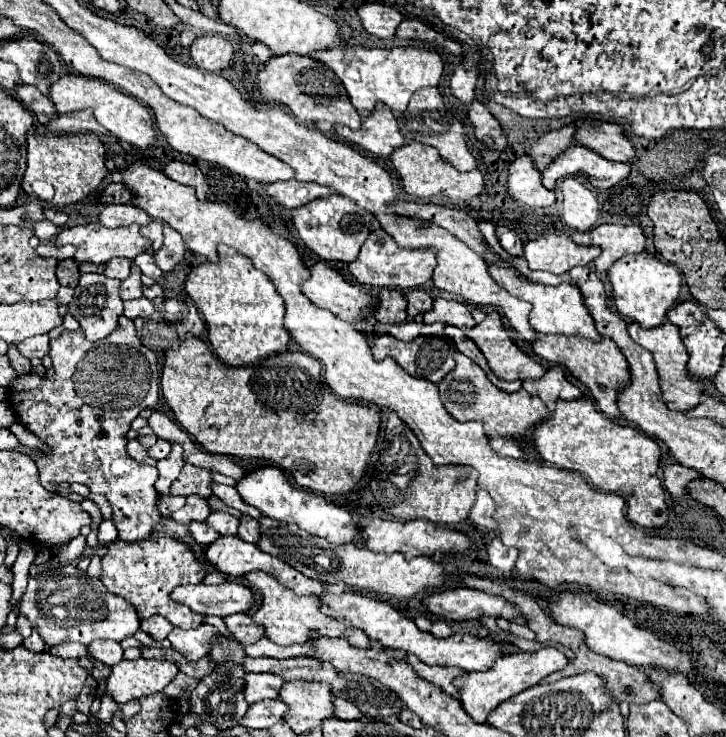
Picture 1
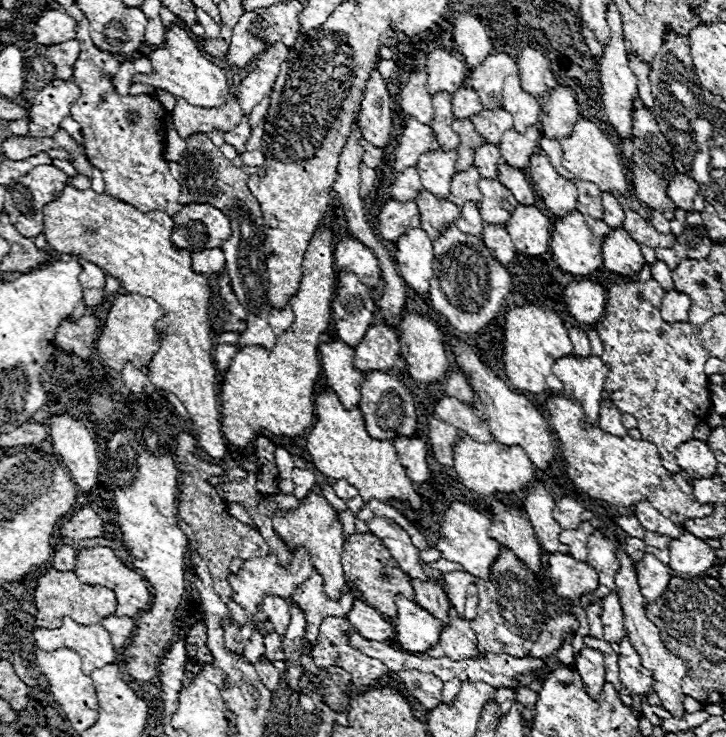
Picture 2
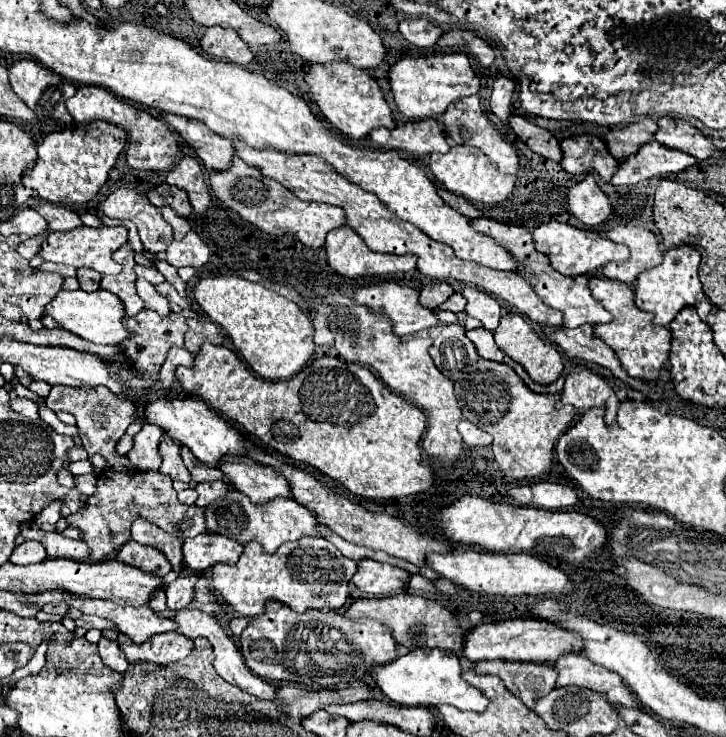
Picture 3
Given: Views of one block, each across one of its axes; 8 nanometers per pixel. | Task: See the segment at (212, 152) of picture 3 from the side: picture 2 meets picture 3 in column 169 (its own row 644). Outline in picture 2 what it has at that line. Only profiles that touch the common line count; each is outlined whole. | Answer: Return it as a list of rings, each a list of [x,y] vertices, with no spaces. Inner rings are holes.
[[[110,614],[110,616],[102,618],[100,624],[110,632],[110,640],[112,640],[116,650],[124,648],[124,644],[128,642],[128,638],[132,636],[132,630],[134,630],[134,620],[128,616]]]

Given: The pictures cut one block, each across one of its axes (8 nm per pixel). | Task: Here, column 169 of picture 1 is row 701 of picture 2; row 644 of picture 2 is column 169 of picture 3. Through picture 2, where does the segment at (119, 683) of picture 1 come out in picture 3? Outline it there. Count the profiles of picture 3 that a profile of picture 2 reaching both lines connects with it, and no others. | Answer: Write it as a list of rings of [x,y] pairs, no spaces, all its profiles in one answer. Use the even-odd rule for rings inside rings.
[[[178,632],[158,634],[156,638],[150,638],[148,642],[140,644],[140,646],[136,646],[130,638],[124,638],[124,634],[120,634],[118,644],[130,664],[152,662],[152,664],[160,664],[160,666],[168,666],[172,662],[184,660],[192,652],[192,646],[194,646],[194,642],[190,638],[184,638]]]

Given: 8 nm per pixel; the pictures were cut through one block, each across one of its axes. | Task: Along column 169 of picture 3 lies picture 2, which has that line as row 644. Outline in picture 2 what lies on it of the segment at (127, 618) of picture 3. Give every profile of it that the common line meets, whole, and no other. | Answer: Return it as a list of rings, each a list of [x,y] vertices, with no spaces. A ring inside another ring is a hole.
[[[628,636],[620,640],[618,650],[618,666],[620,666],[620,682],[634,698],[646,696],[652,690],[652,676],[646,668],[640,664],[640,656],[632,648]]]

